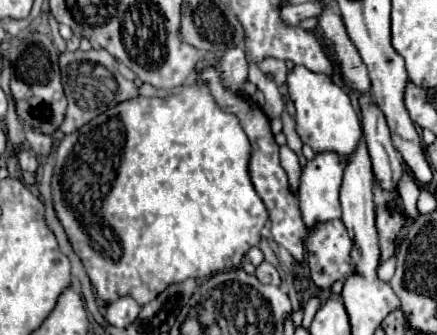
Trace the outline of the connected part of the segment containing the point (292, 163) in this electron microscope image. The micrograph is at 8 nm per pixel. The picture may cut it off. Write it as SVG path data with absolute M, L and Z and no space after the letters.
M286 145L280 147L280 163L284 167L284 171L288 173L288 185L290 185L290 193L296 193L298 183L300 183L300 165L298 165L298 157L292 149L288 149Z

